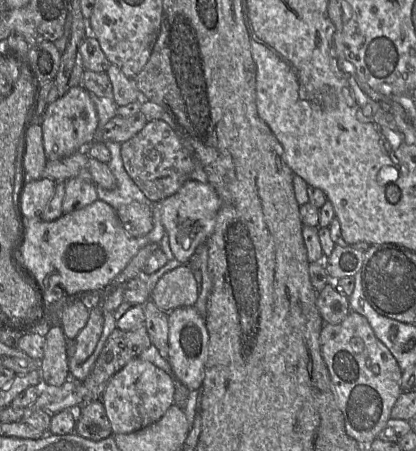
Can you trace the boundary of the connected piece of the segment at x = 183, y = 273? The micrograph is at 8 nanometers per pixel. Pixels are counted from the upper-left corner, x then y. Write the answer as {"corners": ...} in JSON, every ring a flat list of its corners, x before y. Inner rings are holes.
{"corners":[[182,264,159,279,150,300,160,310,169,313,177,308,194,306,198,295,193,271,186,264]]}

